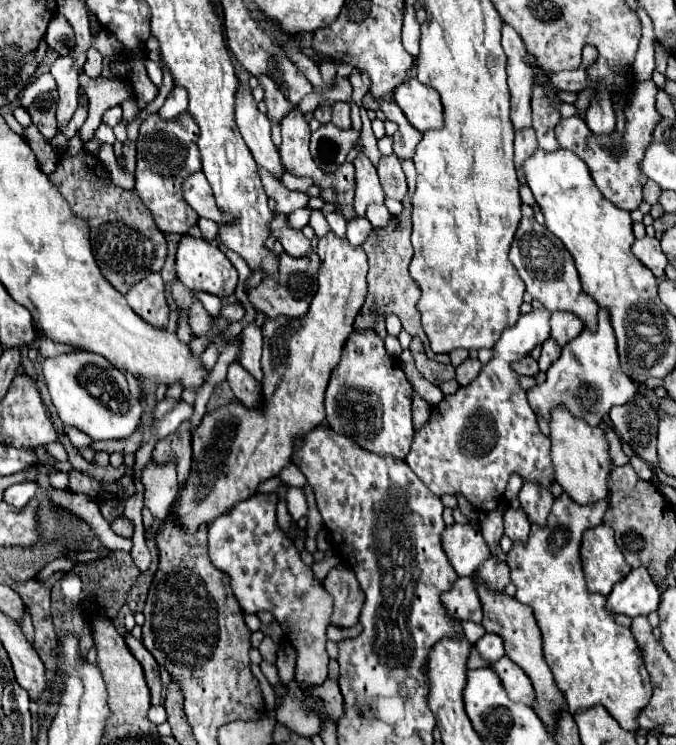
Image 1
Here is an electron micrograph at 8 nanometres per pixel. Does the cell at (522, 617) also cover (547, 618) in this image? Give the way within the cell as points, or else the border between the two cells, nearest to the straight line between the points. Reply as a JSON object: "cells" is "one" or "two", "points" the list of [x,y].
{"cells":"two","points":[[515,597],[520,603],[529,605],[533,609],[533,614],[542,636],[544,659],[551,669],[557,688],[560,689],[564,696]]}

